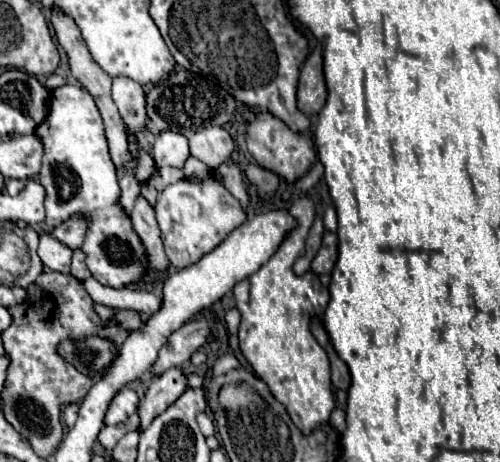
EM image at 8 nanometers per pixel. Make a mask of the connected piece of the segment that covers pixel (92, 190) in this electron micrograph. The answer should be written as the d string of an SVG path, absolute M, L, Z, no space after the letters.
M64 83L54 89L49 100L48 133L38 135L44 145L44 159L40 169L40 183L46 187L46 225L60 225L64 219L78 211L92 217L86 241L86 265L90 273L110 287L128 287L140 283L146 271L144 247L132 231L130 219L118 205L120 187L116 179L116 167L108 155L108 143L104 137L102 115L94 103L94 97L82 85Z

